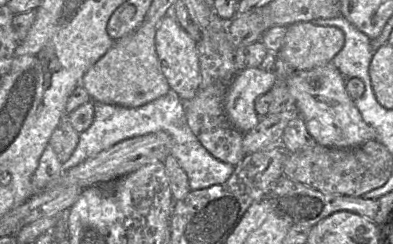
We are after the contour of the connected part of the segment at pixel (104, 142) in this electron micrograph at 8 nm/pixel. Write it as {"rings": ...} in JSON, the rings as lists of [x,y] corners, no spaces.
{"rings":[[[173,90],[138,108],[94,102],[93,122],[86,131],[79,135],[78,144],[73,154],[62,164],[62,172],[77,166],[121,141],[159,131],[164,131],[170,135],[172,139],[170,155],[178,160],[187,174],[191,191],[222,184],[233,173],[234,166],[216,159],[202,146],[188,124],[185,102]]]}

